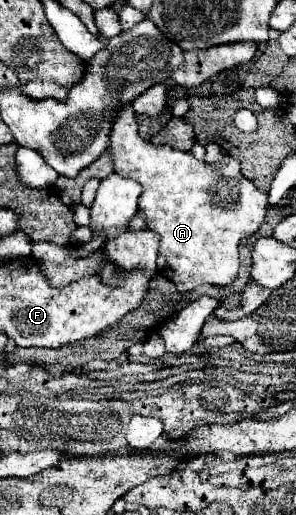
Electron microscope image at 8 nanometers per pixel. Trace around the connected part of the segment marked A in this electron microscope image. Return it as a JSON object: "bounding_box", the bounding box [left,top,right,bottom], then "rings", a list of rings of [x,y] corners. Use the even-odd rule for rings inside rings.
{"bounding_box":[110,105,268,293],"rings":[[[124,105],[114,117],[114,125],[110,129],[110,147],[114,159],[114,169],[118,175],[134,179],[142,185],[140,209],[148,217],[148,229],[160,233],[160,255],[158,255],[158,271],[168,277],[180,293],[194,291],[198,285],[230,285],[238,275],[238,245],[242,239],[250,237],[258,231],[266,217],[268,195],[260,191],[250,179],[246,179],[240,171],[240,161],[236,157],[224,155],[222,163],[206,165],[192,157],[192,153],[178,151],[166,145],[146,143],[138,135],[136,113],[132,105]]]}

